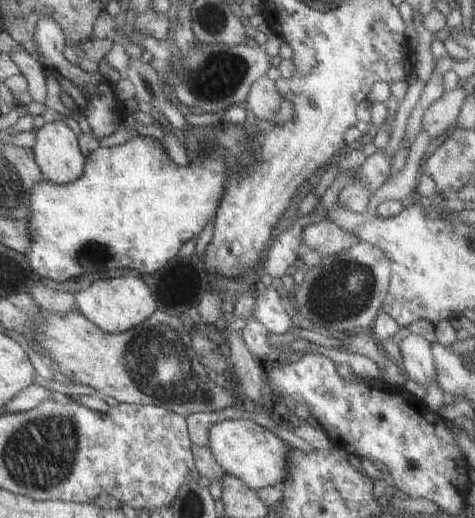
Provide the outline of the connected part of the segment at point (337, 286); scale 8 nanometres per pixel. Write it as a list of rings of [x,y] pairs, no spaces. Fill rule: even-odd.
[[[360,243],[346,248],[334,256],[323,256],[318,266],[304,270],[304,280],[300,284],[287,283],[290,295],[306,294],[308,306],[318,316],[318,325],[307,326],[319,330],[321,327],[342,332],[345,336],[366,331],[381,312],[384,297],[389,287],[392,262],[384,256],[382,248]]]

